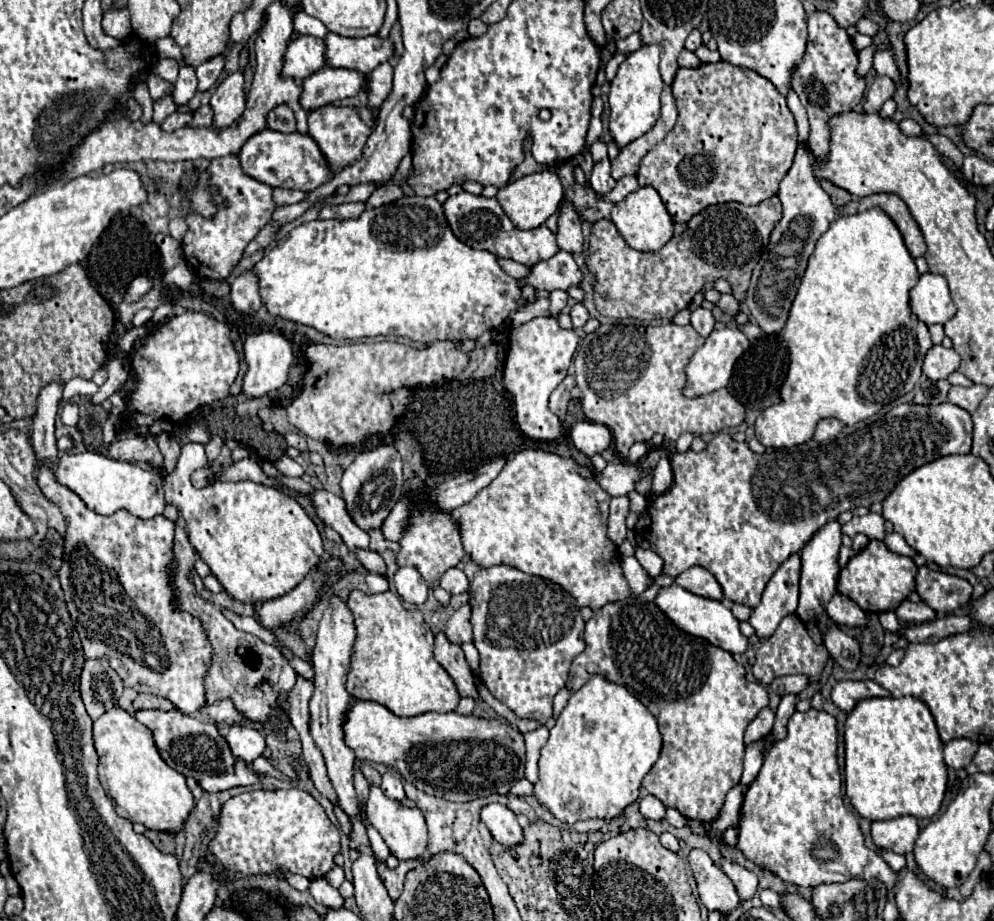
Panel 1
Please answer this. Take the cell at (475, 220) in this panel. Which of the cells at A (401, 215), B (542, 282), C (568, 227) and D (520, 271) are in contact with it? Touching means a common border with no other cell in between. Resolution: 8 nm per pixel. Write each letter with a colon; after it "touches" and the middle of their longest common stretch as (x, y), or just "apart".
A: touches (460, 239)
B: touches (545, 259)
C: touches (557, 242)
D: touches (515, 261)

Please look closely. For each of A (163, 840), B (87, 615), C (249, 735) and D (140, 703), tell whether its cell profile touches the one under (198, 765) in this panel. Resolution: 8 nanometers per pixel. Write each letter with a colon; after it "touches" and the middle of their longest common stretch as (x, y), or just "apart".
A: apart
B: touches (184, 713)
C: touches (233, 754)
D: touches (153, 708)

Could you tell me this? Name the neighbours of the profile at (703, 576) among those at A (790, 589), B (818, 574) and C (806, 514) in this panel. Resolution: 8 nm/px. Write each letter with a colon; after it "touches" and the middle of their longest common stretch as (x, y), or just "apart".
A: apart
B: apart
C: touches (711, 573)

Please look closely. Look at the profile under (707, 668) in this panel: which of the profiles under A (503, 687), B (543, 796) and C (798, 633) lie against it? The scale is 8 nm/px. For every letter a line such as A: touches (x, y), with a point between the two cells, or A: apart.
A: touches (577, 654)
B: touches (641, 703)
C: touches (759, 683)

